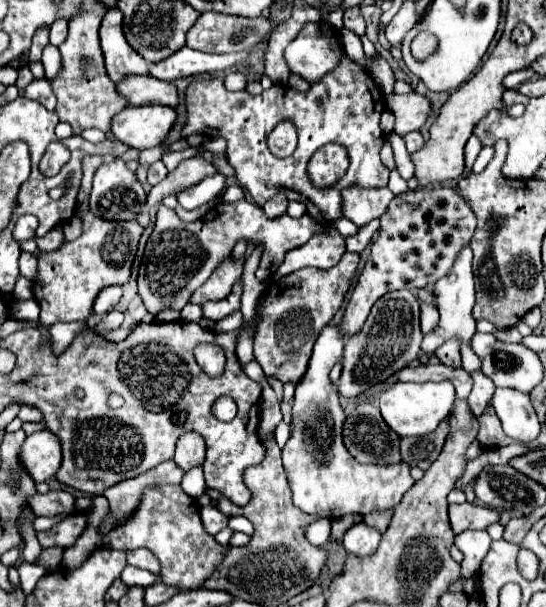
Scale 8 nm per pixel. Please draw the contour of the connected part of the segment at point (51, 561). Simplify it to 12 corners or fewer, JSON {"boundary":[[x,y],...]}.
{"boundary":[[61,547],[43,549],[37,565],[55,571],[61,563]]}

